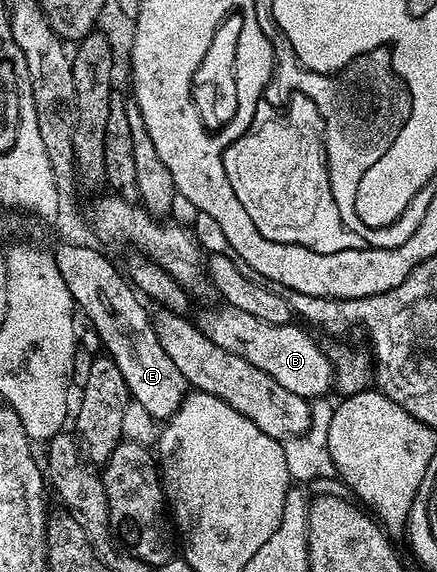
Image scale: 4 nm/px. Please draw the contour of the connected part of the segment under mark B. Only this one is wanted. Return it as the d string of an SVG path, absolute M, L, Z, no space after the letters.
M224 304L222 308L207 309L197 317L199 330L213 339L217 347L225 347L225 351L233 351L233 355L249 359L253 367L261 367L261 371L273 375L273 379L277 379L281 387L293 391L293 395L314 399L330 394L335 385L335 367L328 350L323 350L305 330L298 329L298 324L274 325L229 304Z

